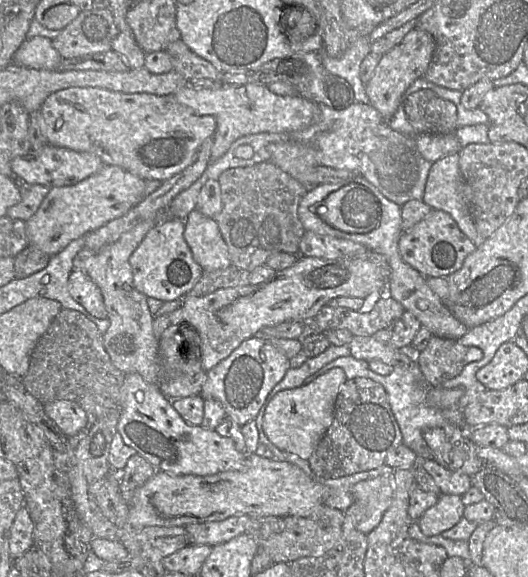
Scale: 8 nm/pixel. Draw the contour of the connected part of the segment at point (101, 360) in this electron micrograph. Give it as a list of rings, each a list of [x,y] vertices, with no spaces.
[[[61,308],[47,331],[36,343],[23,384],[27,391],[42,404],[57,400],[69,400],[77,403],[86,413],[87,425],[78,434],[69,438],[68,445],[68,478],[74,508],[81,521],[91,530],[93,538],[120,541],[120,530],[101,512],[95,498],[101,481],[113,470],[109,464],[109,453],[117,424],[123,411],[122,387],[125,373],[117,369],[103,345],[103,334],[98,327],[82,313]]]

